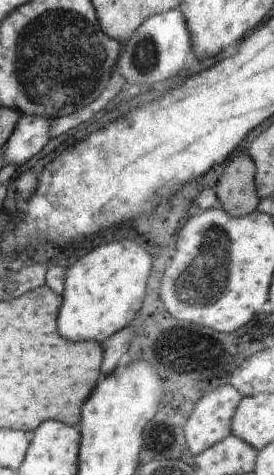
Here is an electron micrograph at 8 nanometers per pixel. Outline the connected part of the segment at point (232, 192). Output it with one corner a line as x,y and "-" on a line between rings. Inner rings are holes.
248,154
234,156
218,180
217,197
224,212
242,218
257,210
256,167

